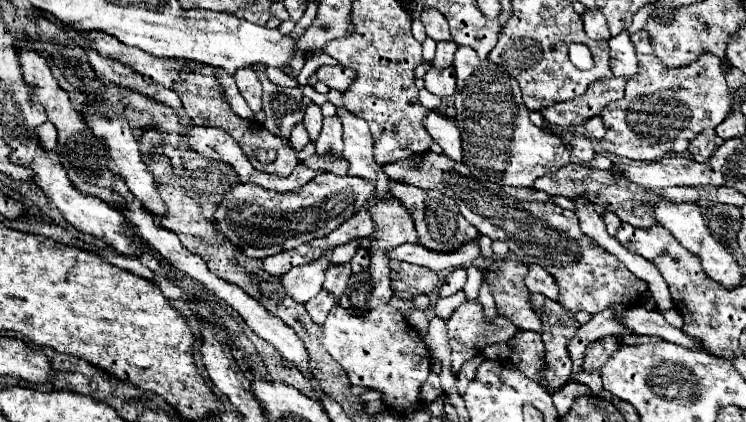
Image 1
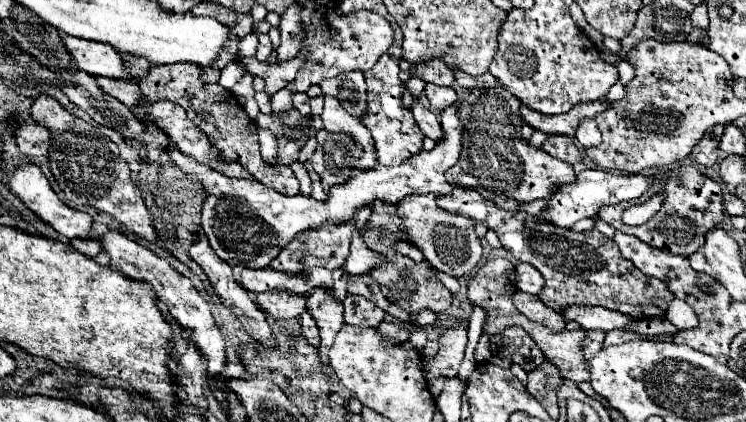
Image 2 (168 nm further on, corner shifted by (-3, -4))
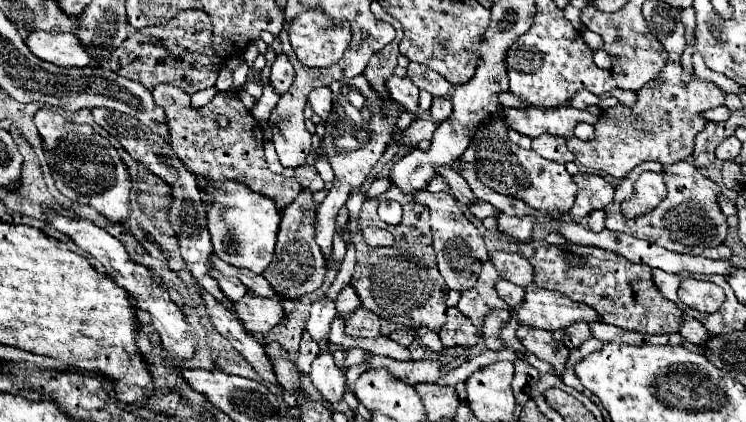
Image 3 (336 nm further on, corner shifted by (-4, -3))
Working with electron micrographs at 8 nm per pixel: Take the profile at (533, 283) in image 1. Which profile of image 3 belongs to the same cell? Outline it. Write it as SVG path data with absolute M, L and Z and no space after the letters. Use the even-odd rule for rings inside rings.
M494 251L490 259L496 265L500 277L510 283L520 285L520 287L528 287L534 281L534 267L520 253Z

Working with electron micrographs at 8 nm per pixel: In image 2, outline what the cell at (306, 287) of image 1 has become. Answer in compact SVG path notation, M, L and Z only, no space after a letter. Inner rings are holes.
M277 290L259 292L259 294L255 294L253 302L275 320L297 318L305 310L303 308L303 296L291 294L291 292L277 292Z

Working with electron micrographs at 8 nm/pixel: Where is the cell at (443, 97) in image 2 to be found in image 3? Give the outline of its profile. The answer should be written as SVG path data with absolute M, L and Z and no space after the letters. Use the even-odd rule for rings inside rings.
M434 99L432 107L430 107L430 113L432 113L436 123L442 123L452 113L452 101L450 99Z

